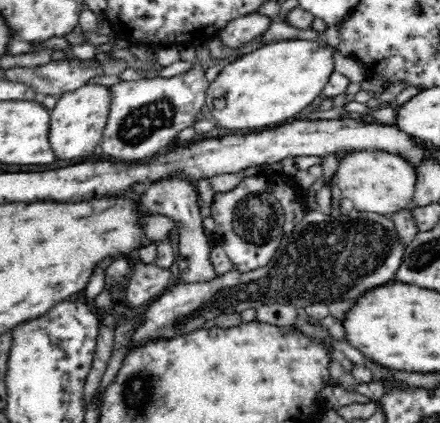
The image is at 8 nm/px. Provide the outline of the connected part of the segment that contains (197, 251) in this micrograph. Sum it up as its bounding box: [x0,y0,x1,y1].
[142,177,217,282]

